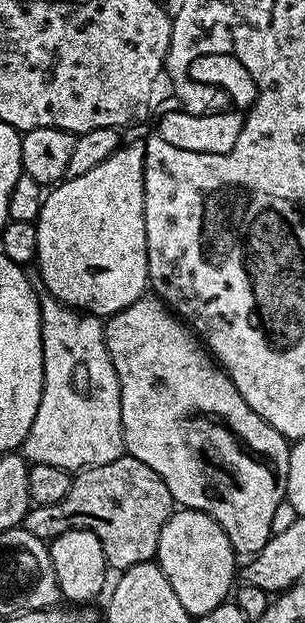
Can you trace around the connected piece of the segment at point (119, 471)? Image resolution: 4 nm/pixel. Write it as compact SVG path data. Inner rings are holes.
M123 457L110 460L110 464L91 466L79 471L70 484L70 492L58 500L58 504L42 504L32 506L24 517L23 529L29 530L34 536L45 540L57 538L62 532L71 530L89 530L102 540L102 552L106 556L109 567L113 571L129 570L134 564L151 562L158 552L158 540L162 536L162 528L168 523L168 517L174 512L174 503L170 496L170 488L166 488L166 480L154 472L154 468L142 464L137 458Z

